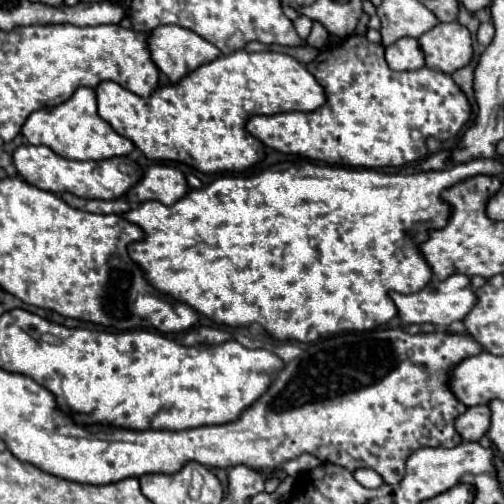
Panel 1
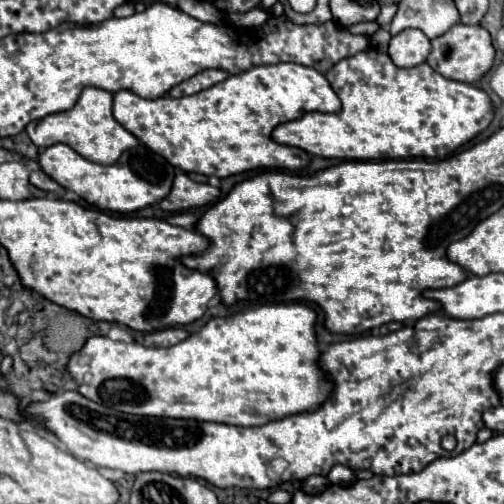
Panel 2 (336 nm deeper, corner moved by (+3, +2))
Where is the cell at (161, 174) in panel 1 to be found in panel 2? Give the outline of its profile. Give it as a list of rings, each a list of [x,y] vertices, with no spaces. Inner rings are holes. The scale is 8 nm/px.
[[[184,173],[176,175],[170,195],[160,203],[160,207],[168,213],[180,213],[186,209],[198,209],[212,205],[220,197],[220,189],[212,185],[202,185],[188,179]]]

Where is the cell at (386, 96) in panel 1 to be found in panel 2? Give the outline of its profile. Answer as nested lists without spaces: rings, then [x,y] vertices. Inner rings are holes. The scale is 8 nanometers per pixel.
[[[368,51],[336,63],[328,73],[332,89],[338,93],[342,101],[342,111],[338,113],[306,113],[300,119],[282,123],[274,129],[272,139],[282,145],[300,147],[306,153],[320,155],[326,159],[360,159],[360,161],[376,161],[376,159],[408,159],[408,157],[424,157],[424,159],[446,159],[458,147],[474,139],[482,133],[494,119],[494,107],[486,91],[480,87],[452,81],[434,71],[428,63],[416,65],[412,69],[400,69],[392,63],[386,53]]]

